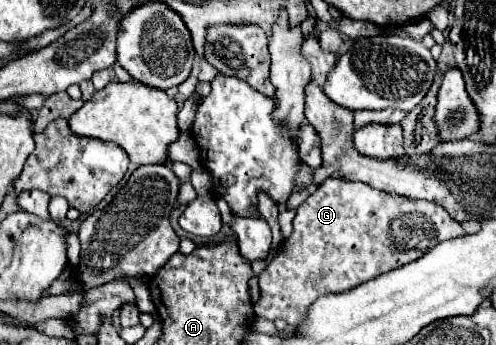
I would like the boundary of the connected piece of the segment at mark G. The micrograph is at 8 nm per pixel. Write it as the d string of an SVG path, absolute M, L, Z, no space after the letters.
M327 179L319 189L297 209L293 219L293 233L283 241L273 259L259 275L261 299L257 301L255 315L265 319L285 319L289 327L297 327L307 313L307 307L321 295L341 293L353 289L381 273L393 271L405 263L411 263L425 255L433 245L445 239L461 237L461 225L449 217L449 213L435 203L415 201L399 195L391 195L369 187L367 183L351 183L341 179Z

